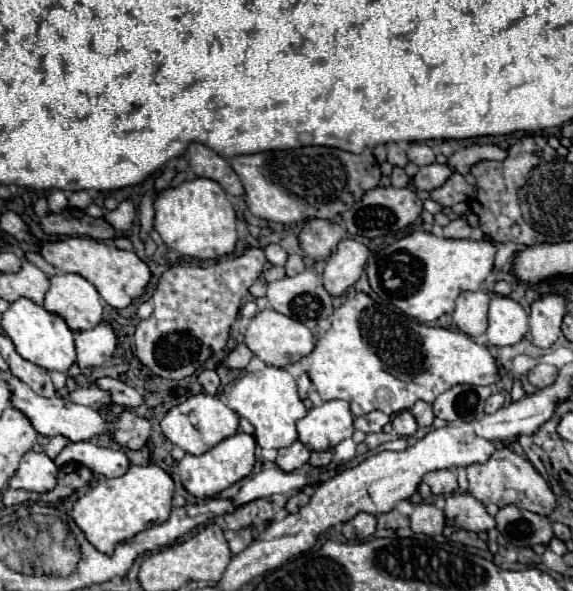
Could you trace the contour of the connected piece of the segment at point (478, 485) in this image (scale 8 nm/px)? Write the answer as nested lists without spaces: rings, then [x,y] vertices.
[[[501,447],[497,449],[485,463],[473,463],[467,467],[467,477],[469,477],[469,491],[473,497],[479,501],[495,503],[497,507],[505,505],[517,505],[519,509],[527,509],[539,515],[549,515],[555,509],[555,495],[549,489],[547,481],[537,473],[537,469],[515,453],[511,447]]]

